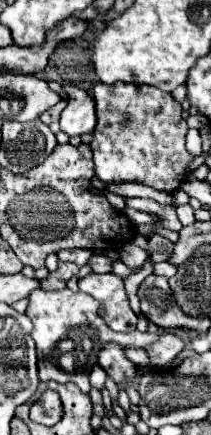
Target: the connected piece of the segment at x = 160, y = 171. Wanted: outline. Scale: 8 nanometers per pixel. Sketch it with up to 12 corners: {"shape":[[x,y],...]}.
{"shape":[[154,86],[92,88],[106,184],[178,190],[182,106]]}

